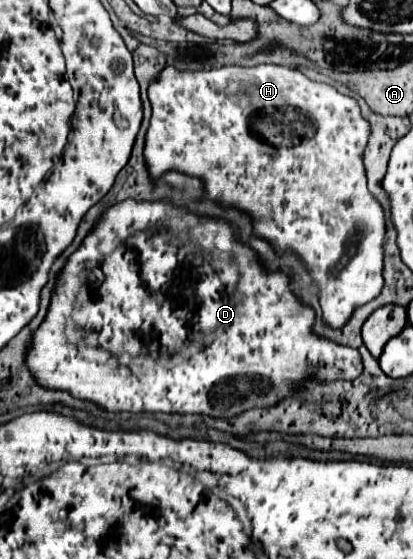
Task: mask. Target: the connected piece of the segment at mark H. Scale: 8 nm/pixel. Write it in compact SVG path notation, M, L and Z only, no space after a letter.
M167 65L165 71L161 71L161 75L157 75L157 79L153 79L153 83L149 85L149 101L153 107L153 117L151 117L151 125L145 133L143 157L145 157L149 177L153 181L161 179L169 171L179 171L189 177L199 177L205 185L205 199L214 199L221 201L225 206L231 205L241 211L247 211L253 221L253 235L255 237L263 237L265 241L269 241L277 255L293 251L297 255L297 259L301 263L305 263L307 273L319 285L319 305L321 305L323 321L333 329L341 329L349 321L349 315L353 315L353 311L357 307L361 307L361 305L377 299L377 295L381 295L381 289L385 285L381 271L383 271L387 227L385 227L385 213L383 213L381 203L367 189L367 175L365 175L365 165L363 165L363 151L365 151L365 143L369 139L371 125L361 115L361 107L353 97L339 93L333 85L305 77L299 69L289 69L283 65L257 65L257 67L249 67L249 69L245 69L245 67L219 67L219 69L197 69L197 71L191 71L191 69L181 71L173 65Z

